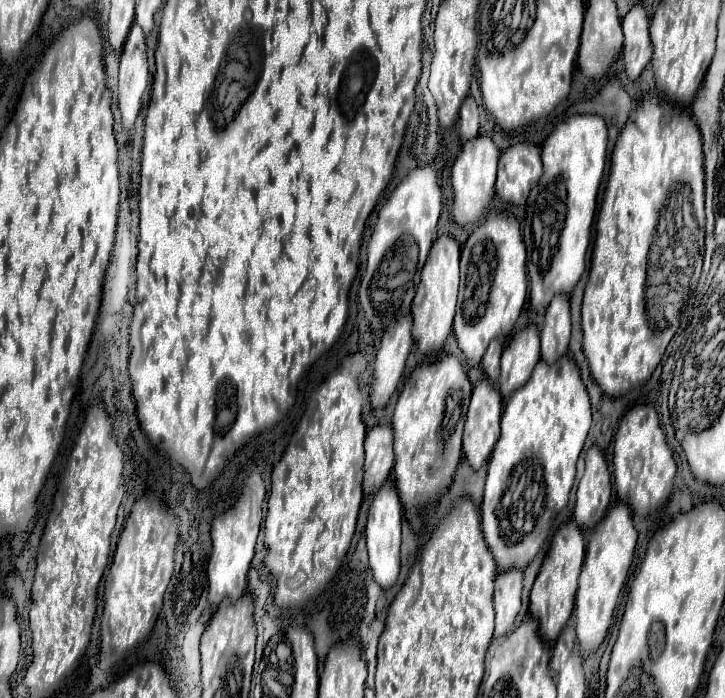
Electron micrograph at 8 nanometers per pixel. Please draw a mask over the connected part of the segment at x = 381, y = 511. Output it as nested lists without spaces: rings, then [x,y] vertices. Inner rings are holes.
[[[388,480],[384,482],[370,504],[368,510],[368,522],[366,522],[366,546],[368,546],[368,556],[370,556],[370,568],[374,574],[374,580],[382,588],[390,588],[400,570],[400,520],[402,520],[402,502],[398,498],[398,492],[394,484]]]

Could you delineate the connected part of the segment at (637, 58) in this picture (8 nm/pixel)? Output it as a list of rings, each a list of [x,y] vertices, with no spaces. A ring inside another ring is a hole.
[[[634,4],[630,12],[622,18],[622,30],[624,30],[624,66],[626,74],[636,80],[642,72],[642,68],[652,58],[652,42],[648,36],[648,16],[642,4]]]

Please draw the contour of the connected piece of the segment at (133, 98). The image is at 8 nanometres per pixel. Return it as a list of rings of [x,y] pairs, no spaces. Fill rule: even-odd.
[[[134,22],[122,48],[120,78],[118,78],[118,102],[122,110],[124,130],[130,130],[134,126],[146,86],[148,86],[146,42],[144,42],[144,32]]]

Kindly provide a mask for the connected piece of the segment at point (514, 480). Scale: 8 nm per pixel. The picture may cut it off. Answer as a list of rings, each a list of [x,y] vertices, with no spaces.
[[[562,356],[554,364],[540,360],[530,380],[520,390],[516,390],[516,394],[510,394],[510,398],[504,402],[500,422],[502,432],[488,460],[484,500],[480,506],[482,532],[500,572],[508,568],[526,568],[526,564],[532,562],[532,558],[544,544],[546,536],[550,534],[554,516],[568,504],[568,494],[576,478],[576,460],[582,452],[590,422],[592,412],[588,392],[580,378],[580,370],[570,356]]]

